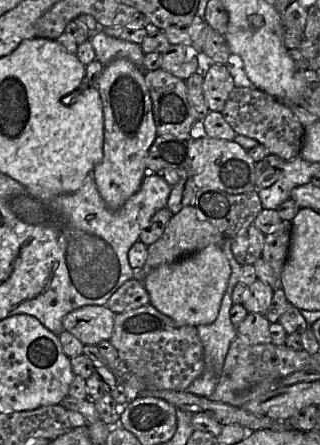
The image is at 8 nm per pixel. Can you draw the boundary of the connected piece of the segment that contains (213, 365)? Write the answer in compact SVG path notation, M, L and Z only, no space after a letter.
M225 238L225 241L223 243L223 252L229 261L231 267L231 275L228 281L227 289L224 293L221 302L218 316L213 323L196 327L198 331L198 336L203 346L204 369L202 374L198 378L196 378L186 390L186 392L188 393L200 397L205 397L207 399L210 399L211 395L215 390L229 347L232 341L238 336L236 327L231 322L230 309L233 306L232 292L235 286L239 283L239 277L241 275L242 265L237 262L237 260L235 259L232 253L231 242L232 242L232 238Z

